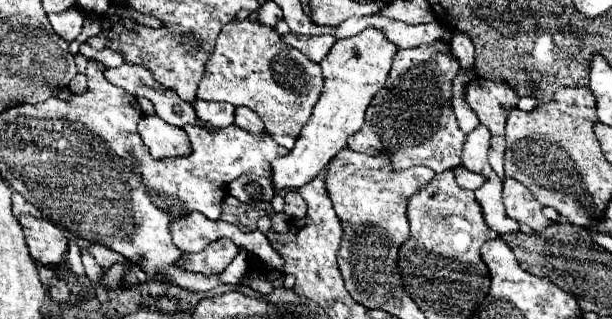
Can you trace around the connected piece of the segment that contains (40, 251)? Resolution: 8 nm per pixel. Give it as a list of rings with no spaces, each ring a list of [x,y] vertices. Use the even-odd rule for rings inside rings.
[[[20,215],[20,225],[30,249],[30,255],[44,267],[58,267],[66,261],[68,239],[48,219],[36,219],[32,215]]]

